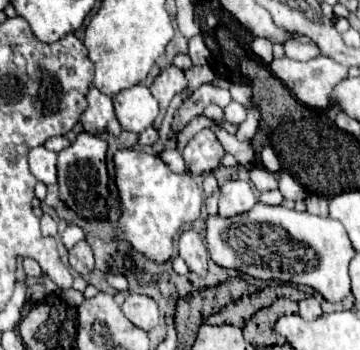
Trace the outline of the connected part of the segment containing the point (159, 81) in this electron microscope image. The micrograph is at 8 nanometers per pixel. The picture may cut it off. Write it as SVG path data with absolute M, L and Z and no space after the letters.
M175 64L167 66L165 70L159 72L159 76L155 76L155 80L151 84L151 94L159 102L159 116L155 118L153 128L159 128L161 126L161 120L165 116L165 112L167 112L167 106L169 106L171 98L177 92L181 92L185 86L187 86L187 82L185 82L183 70L179 70Z

